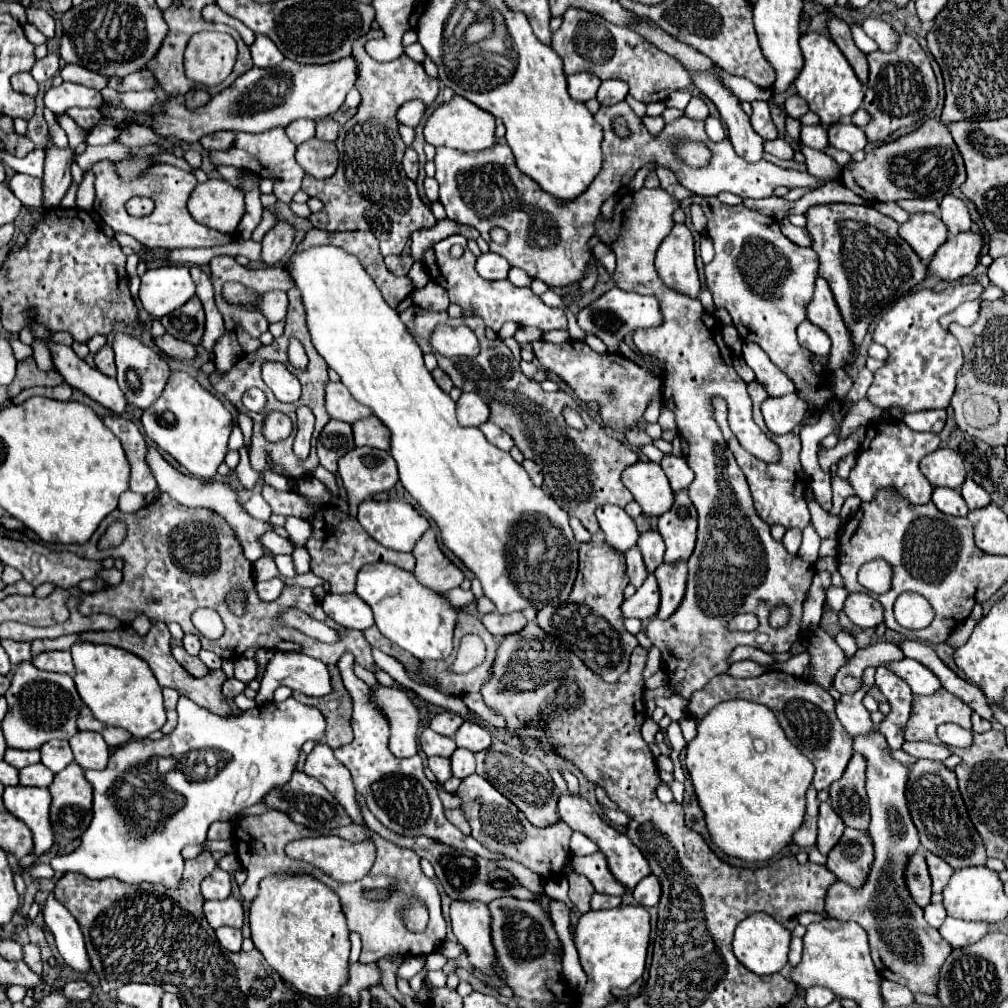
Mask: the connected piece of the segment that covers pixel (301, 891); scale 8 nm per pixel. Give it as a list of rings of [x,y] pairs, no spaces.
[[[310,876],[264,878],[260,884],[258,898],[250,906],[250,928],[252,928],[254,946],[262,952],[264,960],[282,976],[284,982],[294,986],[298,992],[312,998],[330,998],[336,996],[340,988],[348,982],[350,940],[348,940],[346,918],[336,894],[322,882]]]

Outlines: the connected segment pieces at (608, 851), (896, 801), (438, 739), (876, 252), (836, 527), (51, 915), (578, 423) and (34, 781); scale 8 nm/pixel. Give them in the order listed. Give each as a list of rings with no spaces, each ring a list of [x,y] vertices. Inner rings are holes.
[[[570,794],[560,796],[558,814],[560,814],[560,818],[562,818],[572,830],[582,832],[582,834],[588,836],[592,842],[598,844],[598,848],[604,852],[604,856],[606,856],[606,860],[608,860],[610,872],[612,872],[612,874],[616,876],[616,880],[622,882],[628,890],[634,890],[636,884],[638,884],[644,876],[652,874],[652,870],[650,870],[650,866],[648,866],[648,860],[646,860],[644,854],[630,842],[630,838],[628,838],[626,834],[618,832],[616,828],[612,828],[610,824],[606,824],[606,822],[596,814],[596,810],[594,810],[584,798],[580,798],[580,796],[570,796]]]
[[[882,734],[860,736],[854,740],[856,752],[868,760],[866,792],[870,798],[870,838],[874,842],[874,862],[868,878],[860,888],[852,888],[842,880],[836,880],[826,892],[826,914],[840,922],[858,922],[870,940],[872,960],[882,978],[910,988],[910,992],[936,994],[936,974],[952,952],[940,932],[924,920],[924,910],[912,902],[908,888],[904,886],[904,866],[908,858],[918,850],[920,840],[912,824],[904,788],[908,768],[890,758],[886,740]]]
[[[426,728],[420,736],[420,746],[426,756],[444,756],[450,758],[452,752],[456,750],[456,742],[448,736],[440,736],[434,730]]]
[[[826,204],[814,206],[806,214],[808,232],[812,236],[812,248],[820,258],[820,276],[830,284],[836,298],[836,306],[844,318],[844,324],[852,332],[852,358],[846,362],[846,370],[856,360],[856,350],[864,340],[866,328],[882,310],[890,306],[890,298],[902,298],[916,288],[928,270],[916,252],[898,236],[898,224],[880,214],[872,206],[850,204]]]
[[[815,497],[808,502],[808,508],[811,515],[811,524],[821,539],[837,539],[841,536],[844,523],[842,523],[839,515],[822,515],[822,510]]]
[[[50,894],[42,906],[42,916],[46,922],[46,928],[54,934],[56,946],[64,962],[74,968],[76,972],[88,972],[90,960],[84,948],[82,930],[78,928],[78,922],[68,910],[62,910],[62,904]]]
[[[564,408],[564,410],[562,410],[562,416],[564,416],[564,420],[566,420],[566,424],[568,424],[570,428],[574,428],[574,430],[578,430],[578,432],[584,432],[584,430],[586,430],[586,424],[584,424],[582,416],[580,416],[576,410]]]
[[[32,764],[20,770],[22,786],[48,786],[52,780],[54,780],[54,774],[44,764]]]

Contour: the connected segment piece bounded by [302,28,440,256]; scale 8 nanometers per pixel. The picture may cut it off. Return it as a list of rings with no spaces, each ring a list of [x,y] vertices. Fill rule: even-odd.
[[[372,28],[372,32],[354,42],[352,56],[358,62],[356,88],[362,94],[362,102],[358,106],[358,112],[340,128],[336,140],[340,152],[340,164],[336,174],[330,176],[328,180],[316,180],[312,176],[304,176],[302,190],[308,196],[320,198],[324,204],[324,208],[318,214],[308,216],[314,228],[326,232],[372,230],[374,236],[380,240],[382,256],[388,256],[388,254],[400,254],[412,232],[432,228],[436,224],[432,210],[420,200],[416,184],[408,180],[404,174],[402,156],[406,144],[402,142],[398,132],[396,112],[402,104],[414,98],[430,106],[440,92],[440,80],[430,78],[424,72],[424,66],[414,62],[406,54],[388,64],[372,60],[366,54],[364,44],[370,38],[382,38],[382,36],[384,34],[380,28]]]

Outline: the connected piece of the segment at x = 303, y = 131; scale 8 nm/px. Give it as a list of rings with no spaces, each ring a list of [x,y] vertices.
[[[296,120],[286,126],[286,134],[298,146],[298,144],[314,138],[314,128],[316,128],[314,120]]]

